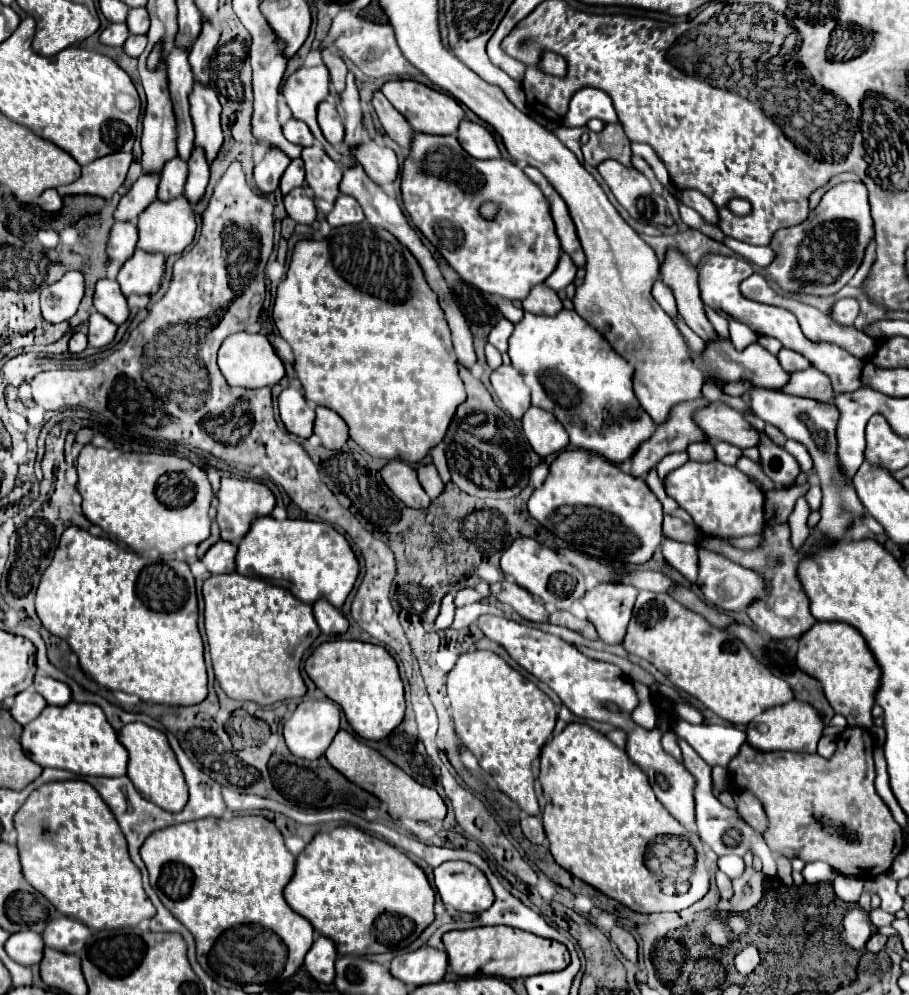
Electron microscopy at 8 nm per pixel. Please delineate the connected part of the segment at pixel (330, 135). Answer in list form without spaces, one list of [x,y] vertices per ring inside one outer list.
[[[322,101],[318,105],[318,125],[324,133],[324,137],[332,143],[332,145],[340,145],[344,139],[344,125],[342,119],[336,111],[336,107],[328,101]]]

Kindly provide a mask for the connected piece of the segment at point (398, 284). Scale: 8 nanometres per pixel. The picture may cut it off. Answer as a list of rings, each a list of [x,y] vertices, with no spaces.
[[[362,221],[358,225],[346,225],[346,227],[332,229],[328,239],[324,239],[324,241],[308,241],[308,239],[298,241],[292,251],[292,257],[290,257],[286,279],[278,285],[276,295],[278,297],[274,301],[272,319],[274,319],[280,335],[292,345],[294,369],[302,383],[306,401],[312,401],[314,405],[322,405],[322,407],[336,411],[346,421],[346,425],[350,429],[350,437],[366,453],[370,453],[372,457],[380,457],[380,459],[400,459],[406,463],[418,463],[428,455],[430,447],[438,445],[444,439],[448,421],[452,419],[452,413],[456,413],[456,405],[460,401],[464,401],[464,397],[466,397],[464,383],[458,377],[458,365],[456,365],[458,361],[456,361],[456,355],[452,349],[452,337],[448,333],[448,323],[444,321],[444,315],[440,313],[436,295],[430,293],[428,283],[424,281],[424,275],[420,273],[420,265],[416,265],[416,259],[412,257],[412,253],[408,253],[408,249],[404,249],[404,245],[400,245],[396,241],[396,237],[392,237],[392,233],[388,233],[384,229],[376,229],[376,227],[368,225],[366,221]]]

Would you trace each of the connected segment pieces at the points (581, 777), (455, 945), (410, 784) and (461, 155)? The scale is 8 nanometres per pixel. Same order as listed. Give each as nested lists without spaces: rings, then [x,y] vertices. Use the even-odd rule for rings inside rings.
[[[568,723],[562,733],[554,735],[554,739],[548,741],[548,745],[544,745],[542,755],[540,755],[540,777],[538,777],[538,779],[540,779],[542,789],[544,789],[544,795],[546,795],[546,799],[548,799],[548,803],[546,803],[544,811],[542,811],[544,831],[546,831],[546,835],[548,835],[550,851],[552,851],[552,855],[554,855],[554,861],[556,861],[560,867],[564,867],[564,869],[570,871],[574,877],[578,877],[578,879],[582,879],[584,883],[596,887],[596,889],[602,891],[604,895],[608,895],[608,897],[620,901],[622,905],[626,905],[628,909],[632,909],[632,911],[636,911],[636,913],[682,911],[682,909],[686,909],[686,907],[692,903],[692,901],[688,899],[688,891],[686,891],[684,895],[674,895],[674,897],[664,895],[662,889],[660,889],[660,885],[658,885],[658,879],[648,871],[648,867],[646,867],[646,863],[644,863],[644,851],[646,851],[648,843],[650,843],[654,837],[658,837],[658,835],[684,835],[684,827],[682,827],[682,825],[666,811],[666,807],[656,799],[656,795],[654,795],[654,791],[652,791],[652,787],[650,787],[650,783],[648,783],[646,773],[644,773],[636,763],[630,761],[630,757],[626,755],[624,749],[618,749],[606,735],[598,733],[598,731],[592,729],[590,725],[584,725],[584,723]]]
[[[474,927],[466,931],[448,931],[442,937],[442,943],[448,953],[448,961],[454,973],[462,977],[474,975],[494,975],[506,979],[520,979],[548,971],[562,971],[570,963],[568,949],[552,939],[532,935],[514,927]]]
[[[340,729],[336,733],[332,745],[326,751],[326,759],[348,781],[356,783],[358,787],[376,795],[380,801],[388,803],[388,813],[394,819],[406,819],[408,817],[408,819],[414,819],[414,821],[434,821],[434,819],[444,819],[446,817],[446,805],[434,789],[416,783],[400,767],[396,767],[392,761],[388,761],[376,749],[370,749],[368,745],[360,743],[352,733],[348,733],[344,729]]]
[[[414,133],[410,153],[402,165],[400,191],[412,225],[476,289],[522,301],[534,285],[544,283],[556,269],[562,249],[554,231],[550,203],[524,177],[524,171],[507,158],[480,161],[460,147],[456,135],[432,137]],[[484,201],[498,201],[500,211],[496,219],[486,221],[480,217],[478,207]]]

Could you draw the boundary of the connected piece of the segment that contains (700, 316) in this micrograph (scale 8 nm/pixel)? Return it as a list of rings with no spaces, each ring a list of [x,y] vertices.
[[[668,249],[664,261],[660,263],[660,277],[674,293],[678,313],[686,325],[704,339],[708,329],[714,329],[704,313],[704,305],[698,289],[698,271],[678,249]]]

